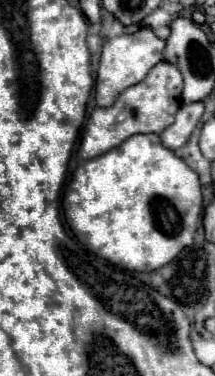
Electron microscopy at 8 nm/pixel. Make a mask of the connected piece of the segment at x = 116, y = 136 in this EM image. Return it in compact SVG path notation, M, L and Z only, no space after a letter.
M160 61L150 69L144 81L128 87L118 95L112 107L96 107L84 127L82 141L78 147L78 157L94 159L108 149L114 149L128 137L136 133L162 133L168 125L172 125L178 107L182 105L182 77L176 65L170 61Z

